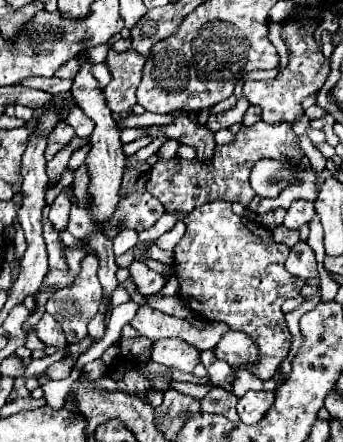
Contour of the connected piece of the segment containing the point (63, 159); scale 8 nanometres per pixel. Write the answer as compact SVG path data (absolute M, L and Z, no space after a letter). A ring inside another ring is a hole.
M76 137L66 149L62 149L62 151L48 163L48 179L50 179L50 183L56 183L56 181L60 179L60 175L64 173L64 169L66 169L66 165L68 165L68 159L70 159L72 151L78 149L78 147L82 147L82 145L86 145L86 143L88 143L88 139Z

